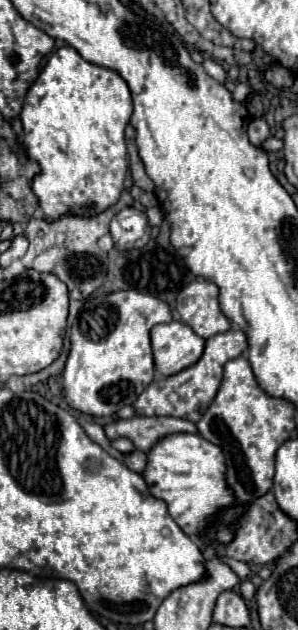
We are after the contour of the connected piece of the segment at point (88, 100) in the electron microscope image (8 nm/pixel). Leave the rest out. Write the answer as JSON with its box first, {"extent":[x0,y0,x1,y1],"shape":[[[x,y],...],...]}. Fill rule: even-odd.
{"extent":[21,47,133,221],"shape":[[[61,47],[57,51],[51,53],[49,61],[45,63],[43,71],[39,73],[37,81],[31,85],[31,89],[27,91],[27,97],[25,97],[25,107],[21,109],[21,121],[23,121],[23,129],[25,129],[25,137],[23,137],[23,147],[25,147],[25,153],[31,161],[35,161],[39,165],[39,175],[33,177],[31,181],[31,191],[35,193],[37,197],[37,203],[39,203],[39,209],[43,211],[43,219],[45,221],[57,221],[61,217],[67,217],[67,215],[75,215],[75,217],[95,217],[99,213],[103,213],[105,209],[113,207],[117,201],[119,201],[119,195],[121,191],[125,189],[125,175],[127,175],[127,169],[129,169],[129,159],[127,159],[127,147],[125,147],[125,127],[131,119],[131,113],[133,113],[133,103],[131,103],[131,93],[129,93],[129,87],[127,83],[111,69],[105,69],[105,67],[99,67],[99,65],[93,65],[89,61],[85,61],[73,47]]]}

